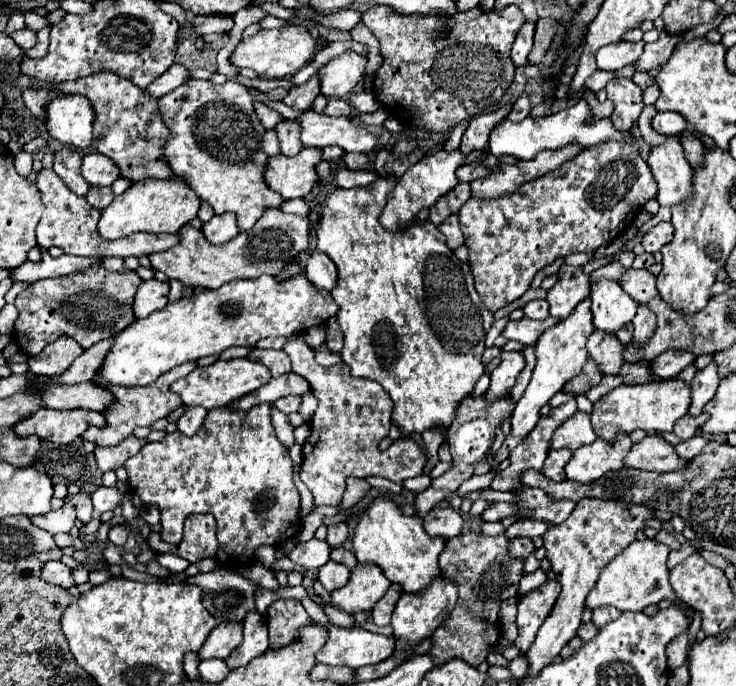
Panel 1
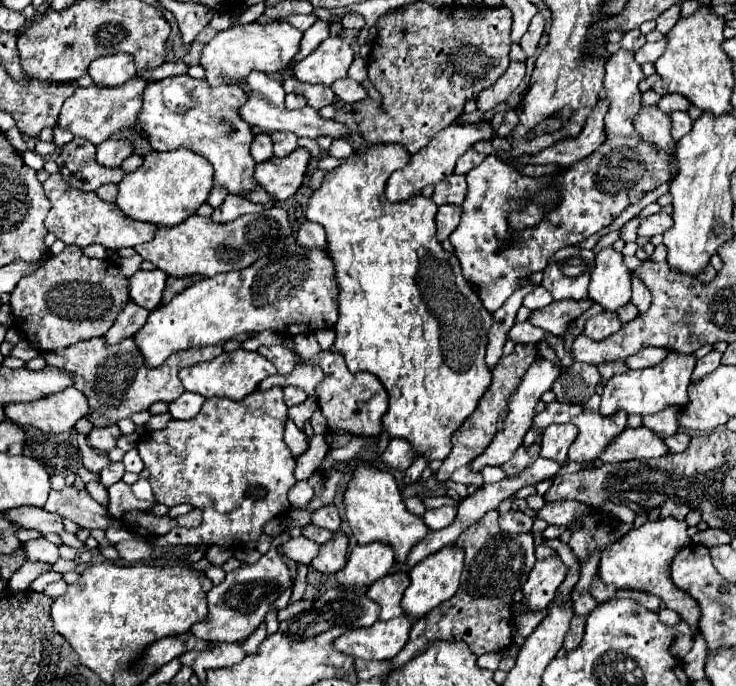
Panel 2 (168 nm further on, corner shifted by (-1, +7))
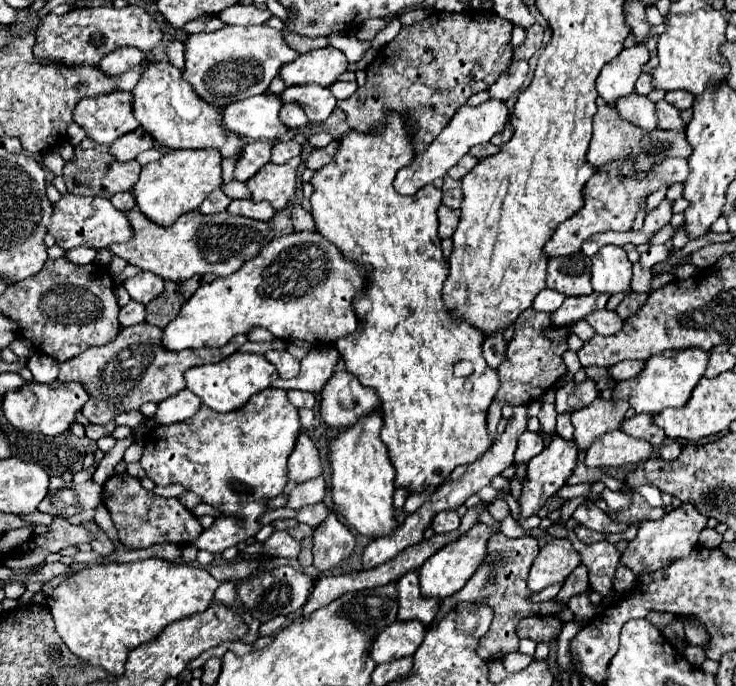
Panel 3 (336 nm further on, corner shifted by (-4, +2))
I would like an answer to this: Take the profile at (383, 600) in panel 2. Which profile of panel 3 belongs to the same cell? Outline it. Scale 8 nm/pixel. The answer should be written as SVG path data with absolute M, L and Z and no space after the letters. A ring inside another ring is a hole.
M417 569L405 573L403 579L397 581L397 591L399 591L399 613L397 613L399 621L419 619L421 623L429 625L435 619L439 611L439 599L425 599L421 595Z

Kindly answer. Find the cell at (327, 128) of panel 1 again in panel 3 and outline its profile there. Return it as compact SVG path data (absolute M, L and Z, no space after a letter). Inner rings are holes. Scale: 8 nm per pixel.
M271 93L255 95L239 103L231 103L223 109L221 125L241 137L273 141L287 133L279 119L281 99Z

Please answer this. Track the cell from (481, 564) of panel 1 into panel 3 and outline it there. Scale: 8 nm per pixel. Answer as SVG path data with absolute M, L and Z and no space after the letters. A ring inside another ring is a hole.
M495 533L489 541L489 555L487 559L481 563L481 567L475 571L475 575L467 581L467 585L455 593L451 599L441 601L441 609L437 613L437 619L441 619L453 603L457 601L485 601L495 609L495 619L487 631L487 635L481 637L479 643L479 655L483 659L503 659L505 655L517 651L519 647L519 637L517 637L517 625L521 619L537 615L537 617L549 617L549 615L557 615L561 611L567 609L567 605L557 607L555 601L547 601L547 603L531 603L531 591L527 587L527 575L531 569L533 559L539 553L539 545L535 537L519 537L519 539L509 539L503 533Z

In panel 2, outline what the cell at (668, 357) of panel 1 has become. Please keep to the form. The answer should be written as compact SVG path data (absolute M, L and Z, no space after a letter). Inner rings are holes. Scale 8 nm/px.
M646 348L646 350L640 350L638 354L634 354L632 358L626 360L626 364L632 368L632 370L638 370L638 368L650 368L650 366L656 366L660 364L670 352L666 348Z

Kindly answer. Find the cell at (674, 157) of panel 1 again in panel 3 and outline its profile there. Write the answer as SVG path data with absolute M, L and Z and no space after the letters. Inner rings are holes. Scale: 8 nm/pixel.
M631 93L627 97L619 97L615 101L615 109L623 119L643 127L645 131L653 131L657 127L657 117L655 117L655 103L649 101L645 95Z

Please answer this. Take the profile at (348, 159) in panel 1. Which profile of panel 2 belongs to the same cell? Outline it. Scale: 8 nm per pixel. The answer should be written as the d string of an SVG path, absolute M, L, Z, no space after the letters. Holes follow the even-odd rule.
M334 140L332 146L330 146L330 150L328 150L328 154L334 156L334 158L348 158L348 156L352 156L354 152L356 152L356 150L354 150L348 142L344 142L344 140Z

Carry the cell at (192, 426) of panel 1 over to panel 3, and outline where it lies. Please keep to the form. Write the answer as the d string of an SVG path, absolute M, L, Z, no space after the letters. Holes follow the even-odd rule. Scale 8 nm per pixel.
M183 389L179 393L167 397L165 401L161 401L153 419L161 425L179 423L179 421L195 415L195 411L199 411L199 405L201 405L201 399L197 395L193 395L189 389Z

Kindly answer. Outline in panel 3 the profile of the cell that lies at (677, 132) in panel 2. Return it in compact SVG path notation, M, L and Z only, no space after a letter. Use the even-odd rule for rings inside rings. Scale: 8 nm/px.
M661 99L659 103L655 103L655 113L657 113L659 127L663 127L663 129L679 129L679 127L685 127L685 123L679 117L679 111L675 107L671 107L665 99Z

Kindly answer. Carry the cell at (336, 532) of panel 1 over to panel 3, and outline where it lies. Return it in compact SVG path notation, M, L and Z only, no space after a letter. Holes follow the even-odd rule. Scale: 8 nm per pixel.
M315 503L315 505L307 505L307 507L301 507L297 511L297 521L299 523L307 523L311 527L317 527L319 523L323 523L323 519L327 517L327 507L323 503Z

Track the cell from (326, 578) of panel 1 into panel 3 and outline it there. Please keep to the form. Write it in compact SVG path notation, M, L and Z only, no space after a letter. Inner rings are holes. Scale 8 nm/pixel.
M333 511L313 531L313 565L321 573L329 573L343 559L347 559L355 547L355 537L349 527L343 525Z

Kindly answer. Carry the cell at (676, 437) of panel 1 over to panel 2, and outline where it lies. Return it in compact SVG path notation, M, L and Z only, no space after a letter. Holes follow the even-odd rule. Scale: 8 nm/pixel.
M670 406L670 410L664 410L664 414L648 414L642 418L644 426L654 430L660 438L668 438L678 432L678 416L682 414L680 406Z

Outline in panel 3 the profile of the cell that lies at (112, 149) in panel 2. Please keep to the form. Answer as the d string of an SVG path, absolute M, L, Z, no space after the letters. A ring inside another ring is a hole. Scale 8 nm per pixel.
M143 127L123 135L119 141L115 141L111 145L111 155L115 155L115 159L119 161L133 161L141 151L151 149L155 145L155 139L151 137L151 133L147 133Z

